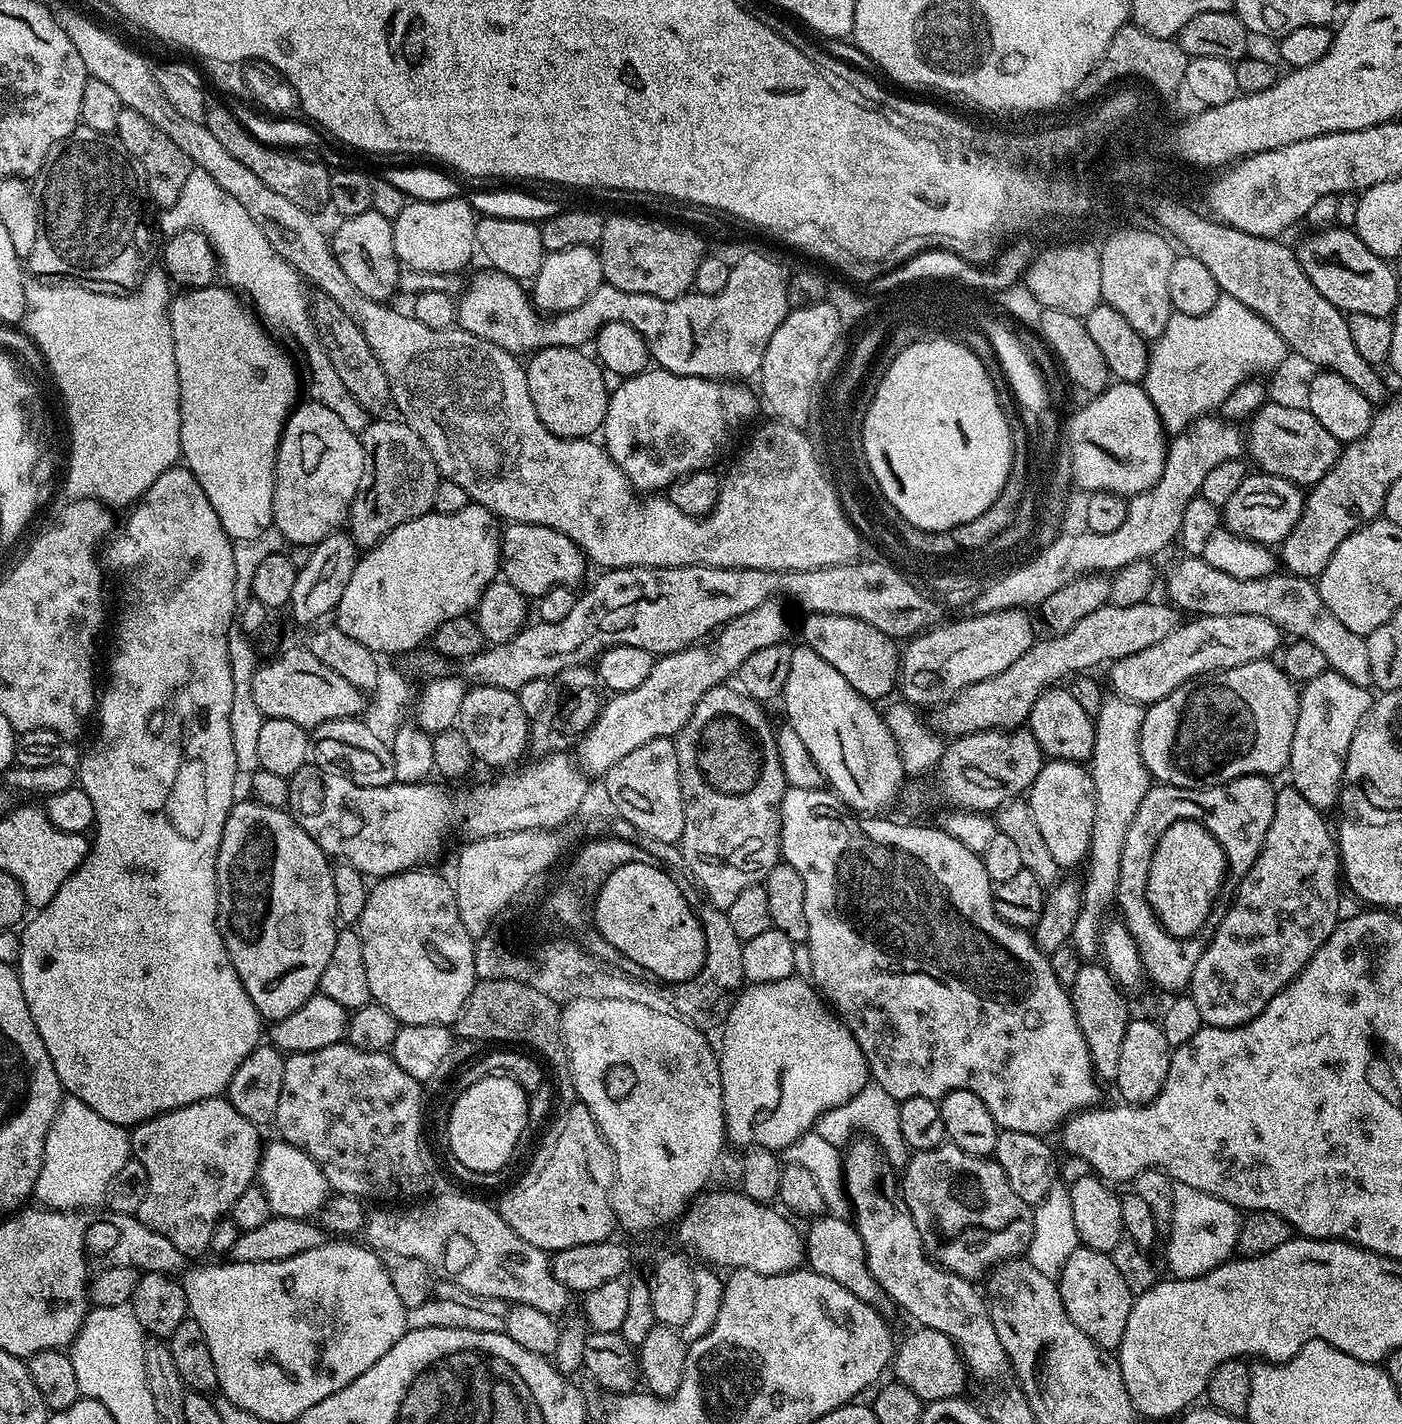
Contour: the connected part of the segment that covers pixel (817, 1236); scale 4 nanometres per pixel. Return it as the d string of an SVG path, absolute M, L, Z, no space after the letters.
M829 1214L813 1219L806 1228L804 1236L804 1254L806 1264L811 1271L822 1274L826 1278L834 1278L838 1286L846 1286L850 1294L854 1294L862 1302L873 1306L885 1299L883 1290L878 1286L874 1274L870 1274L866 1262L866 1250L862 1246L862 1238L858 1234L855 1223L851 1219L843 1220Z

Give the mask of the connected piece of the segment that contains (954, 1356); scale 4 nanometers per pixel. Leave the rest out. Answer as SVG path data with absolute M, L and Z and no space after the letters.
M917 1327L904 1341L899 1341L890 1365L891 1371L896 1371L895 1379L905 1384L918 1398L925 1402L959 1397L964 1391L964 1376L966 1365L960 1355L959 1348L953 1344L946 1334L938 1330Z

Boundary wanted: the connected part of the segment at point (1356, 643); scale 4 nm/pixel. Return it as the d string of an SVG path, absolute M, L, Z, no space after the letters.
M1185 555L1168 572L1168 596L1177 609L1196 616L1225 616L1226 614L1258 614L1258 618L1266 618L1274 622L1289 637L1309 640L1326 654L1326 662L1331 671L1342 674L1342 678L1350 678L1350 682L1372 684L1370 674L1370 658L1368 657L1367 639L1354 630L1346 630L1334 614L1322 602L1319 587L1309 577L1291 574L1273 574L1243 580L1234 578L1234 574L1222 574L1222 570L1214 570L1199 556Z

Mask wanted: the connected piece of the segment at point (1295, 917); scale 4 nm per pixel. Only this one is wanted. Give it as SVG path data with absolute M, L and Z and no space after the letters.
M1291 786L1282 787L1276 793L1276 802L1274 804L1274 822L1270 822L1270 830L1266 830L1266 842L1264 848L1258 854L1258 858L1254 862L1254 866L1250 866L1250 870L1245 876L1239 877L1236 888L1236 901L1233 899L1228 905L1226 915L1219 917L1216 933L1205 943L1202 950L1202 958L1198 958L1198 962L1194 966L1194 974L1192 975L1192 983L1190 985L1190 995L1194 1006L1198 1006L1198 1014L1202 1014L1205 1025L1209 1028L1237 1028L1246 1022L1250 1022L1258 1014L1262 1014L1262 1010L1266 1010L1266 1006L1270 1002L1270 998L1274 998L1282 991L1296 975L1306 966L1306 962L1310 962L1310 958L1314 958L1316 951L1320 949L1330 938L1330 934L1336 928L1338 921L1341 919L1340 913L1340 888L1342 892L1342 865L1340 863L1340 850L1338 847L1337 837L1328 829L1328 824L1324 821L1325 813L1321 809L1316 808L1302 796L1299 790Z

